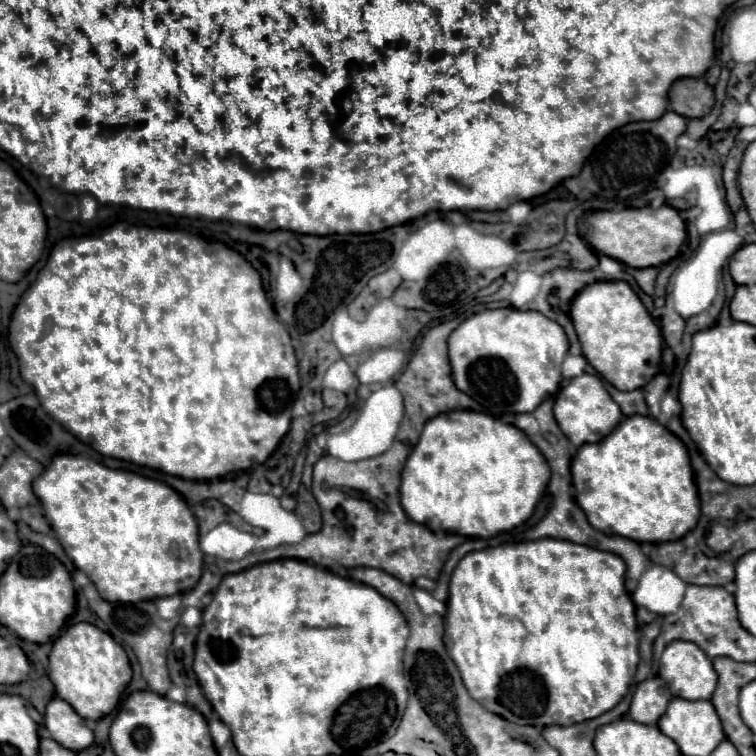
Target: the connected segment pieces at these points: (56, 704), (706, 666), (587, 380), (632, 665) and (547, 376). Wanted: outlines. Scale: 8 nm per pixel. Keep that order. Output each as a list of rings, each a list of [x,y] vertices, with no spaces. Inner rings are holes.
[[[53,698],[45,710],[45,728],[63,748],[79,752],[93,742],[93,732],[83,724],[83,718],[61,698]]]
[[[671,642],[671,646],[667,646],[667,650],[661,656],[659,676],[667,682],[675,698],[685,700],[709,700],[717,686],[717,674],[713,670],[711,660],[693,642]]]
[[[581,374],[577,378],[571,378],[569,384],[557,394],[553,414],[555,414],[555,420],[561,428],[561,432],[575,446],[599,442],[599,438],[605,438],[623,418],[623,414],[619,414],[619,406],[615,406],[613,398],[607,394],[599,376],[595,376],[595,374]]]
[[[555,538],[469,552],[451,574],[443,642],[471,698],[513,724],[571,726],[597,718],[623,700],[639,664],[635,604],[625,590],[625,562],[617,554]]]
[[[515,308],[483,310],[461,322],[449,336],[449,360],[453,368],[455,386],[473,400],[477,400],[491,416],[533,412],[543,400],[555,396],[559,392],[561,382],[559,366],[567,356],[567,350],[567,336],[557,322],[551,322],[541,312],[521,312]],[[549,362],[553,362],[555,366],[549,368]]]

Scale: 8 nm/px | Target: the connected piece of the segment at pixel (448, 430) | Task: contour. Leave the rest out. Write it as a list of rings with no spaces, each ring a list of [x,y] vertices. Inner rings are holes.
[[[451,410],[431,418],[409,454],[401,472],[401,506],[413,522],[427,526],[429,530],[449,532],[459,536],[491,538],[499,532],[521,526],[535,510],[541,492],[549,482],[551,470],[543,454],[533,446],[527,434],[511,424],[503,424],[481,412]]]

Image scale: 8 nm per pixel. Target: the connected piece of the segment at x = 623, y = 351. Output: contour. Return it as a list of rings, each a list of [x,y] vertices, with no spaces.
[[[593,282],[571,304],[571,320],[587,362],[617,390],[637,390],[657,372],[663,338],[627,282]]]

